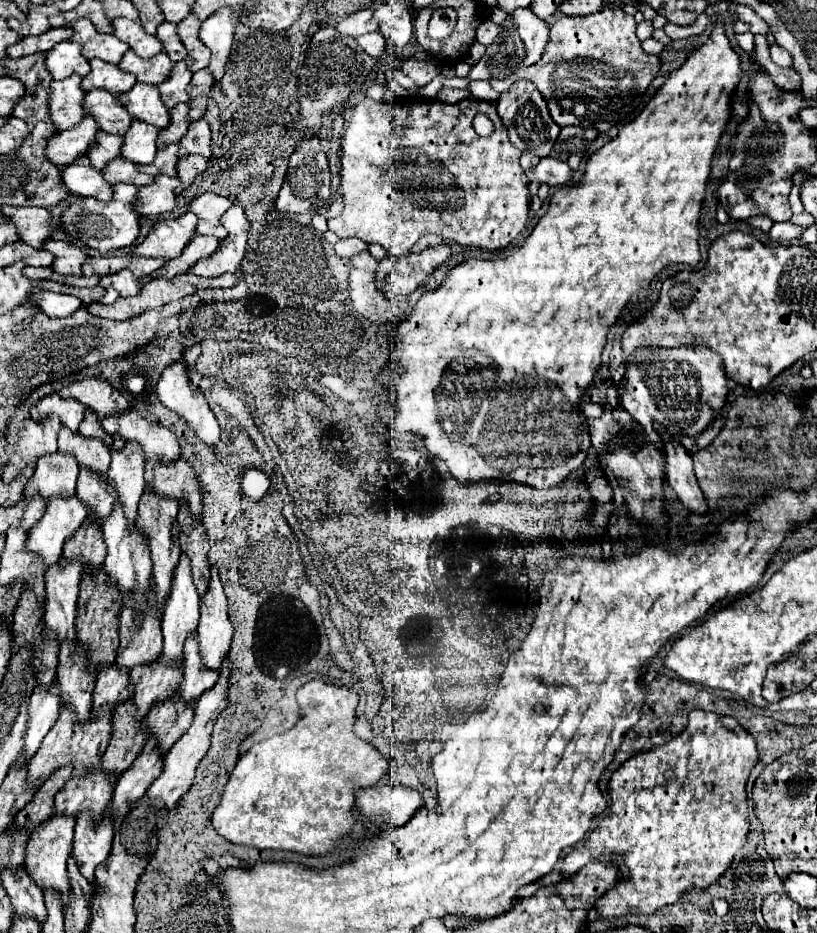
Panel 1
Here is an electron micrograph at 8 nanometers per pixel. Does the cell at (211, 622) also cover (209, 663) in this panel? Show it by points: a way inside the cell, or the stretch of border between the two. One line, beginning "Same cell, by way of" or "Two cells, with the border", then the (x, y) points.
Same cell, by way of (209, 643)

